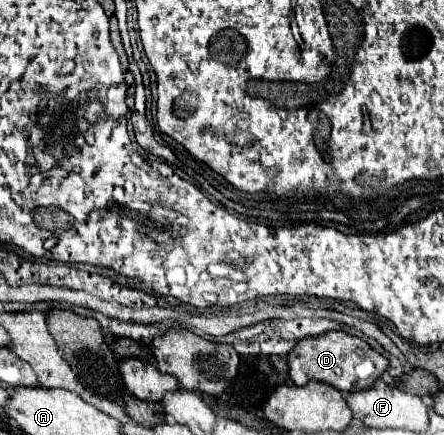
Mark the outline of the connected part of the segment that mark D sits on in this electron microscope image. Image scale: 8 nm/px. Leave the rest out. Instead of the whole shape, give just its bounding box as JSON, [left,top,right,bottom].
[288,332,390,394]

